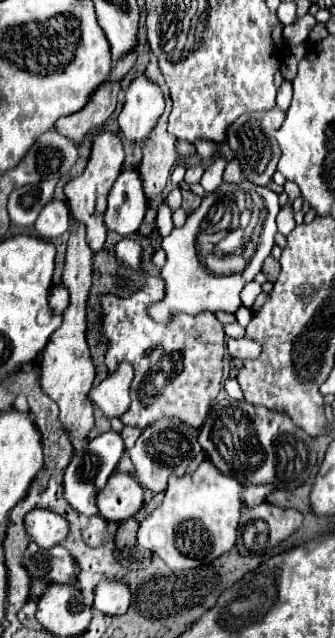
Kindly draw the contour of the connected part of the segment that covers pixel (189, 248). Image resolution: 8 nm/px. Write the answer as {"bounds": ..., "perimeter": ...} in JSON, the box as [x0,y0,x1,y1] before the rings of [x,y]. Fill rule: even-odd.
{"bounds":[149,179,279,323],"perimeter":[[[247,179],[239,181],[237,185],[243,185],[243,191],[247,191],[245,187],[251,187],[251,195],[257,195],[261,201],[259,201],[259,211],[261,211],[261,217],[263,219],[263,229],[261,229],[261,235],[259,235],[259,245],[257,245],[257,251],[255,255],[251,257],[251,261],[245,265],[245,269],[240,273],[231,273],[231,275],[215,275],[211,273],[205,263],[199,259],[199,253],[197,253],[197,235],[201,233],[201,225],[207,223],[207,207],[213,205],[213,203],[219,203],[223,191],[215,191],[215,193],[209,193],[203,197],[201,205],[187,217],[187,223],[179,229],[173,229],[165,239],[163,239],[163,249],[167,253],[167,261],[161,269],[161,275],[165,279],[165,299],[151,305],[149,307],[149,315],[159,321],[159,323],[165,323],[169,321],[169,315],[175,315],[175,313],[203,313],[203,311],[211,311],[211,313],[217,313],[219,309],[223,311],[229,311],[229,313],[235,313],[237,307],[241,305],[241,289],[245,287],[245,283],[253,281],[255,275],[261,271],[263,267],[263,261],[269,257],[273,245],[275,245],[275,233],[277,233],[277,225],[275,225],[275,217],[279,213],[279,195],[275,191],[271,191],[269,187],[261,187],[261,185],[253,185],[253,183],[247,183]]]}

